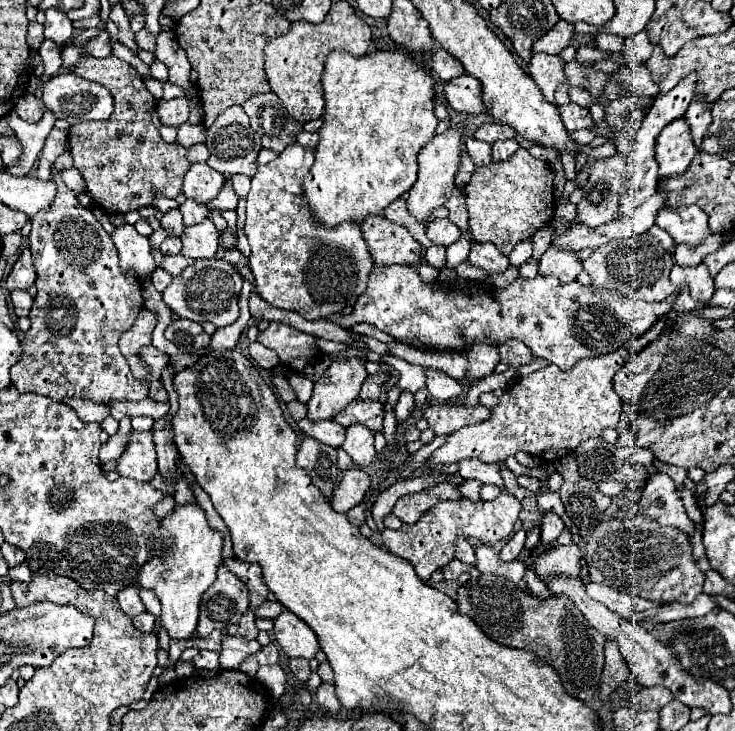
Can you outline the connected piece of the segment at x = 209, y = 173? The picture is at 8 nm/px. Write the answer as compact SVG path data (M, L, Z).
M196 162L190 166L190 170L184 174L184 188L182 192L188 198L194 198L200 204L206 204L212 200L224 184L224 176L216 170L212 170L204 162Z

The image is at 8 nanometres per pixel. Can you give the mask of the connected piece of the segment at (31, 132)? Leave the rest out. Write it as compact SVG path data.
M50 110L44 112L42 120L40 122L34 122L34 124L28 124L28 122L16 122L16 112L10 112L6 116L6 122L8 126L16 132L18 140L22 142L22 158L18 160L16 168L8 166L4 168L4 172L12 174L12 176L28 176L38 154L42 152L44 148L44 140L46 136L50 134L50 130L54 128L54 114L50 114Z

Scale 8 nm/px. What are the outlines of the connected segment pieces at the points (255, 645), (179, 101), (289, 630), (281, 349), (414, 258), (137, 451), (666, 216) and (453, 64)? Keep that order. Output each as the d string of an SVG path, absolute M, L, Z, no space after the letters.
M224 636L222 652L220 652L220 666L224 670L238 670L242 660L250 654L262 650L258 640L246 640L242 636Z
M174 98L174 100L158 100L156 112L164 126L180 126L188 120L188 98Z
M284 610L278 618L274 618L274 636L290 658L312 660L320 650L314 630L290 610Z
M270 322L270 326L258 334L258 342L276 350L278 358L292 372L304 372L308 364L314 364L320 358L320 348L314 336L278 322Z
M372 216L370 220L364 220L360 228L374 264L416 266L420 262L422 246L410 236L408 228L390 222L384 216Z
M134 432L126 446L126 452L118 458L118 474L142 482L150 482L158 474L156 450L152 432Z
M664 206L662 212L658 212L656 224L664 228L676 244L686 246L698 246L706 238L714 236L708 226L708 216L698 206L682 206L682 208L668 208Z
M436 48L430 56L430 60L426 60L426 66L434 74L434 78L438 78L442 82L464 74L460 60L454 60L454 56L450 56L444 48Z

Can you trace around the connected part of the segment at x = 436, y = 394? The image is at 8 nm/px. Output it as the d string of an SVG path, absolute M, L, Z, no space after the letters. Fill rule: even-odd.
M434 368L426 370L426 384L428 384L426 388L428 388L430 398L434 398L434 400L438 400L442 404L450 402L450 400L456 400L456 398L460 398L464 394L464 386L458 380L450 378L448 374L438 372Z

